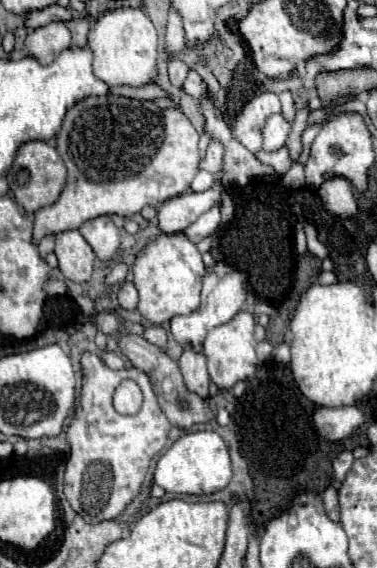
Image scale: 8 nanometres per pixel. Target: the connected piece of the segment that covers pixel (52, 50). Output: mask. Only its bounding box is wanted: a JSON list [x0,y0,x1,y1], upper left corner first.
[25,22,71,64]

